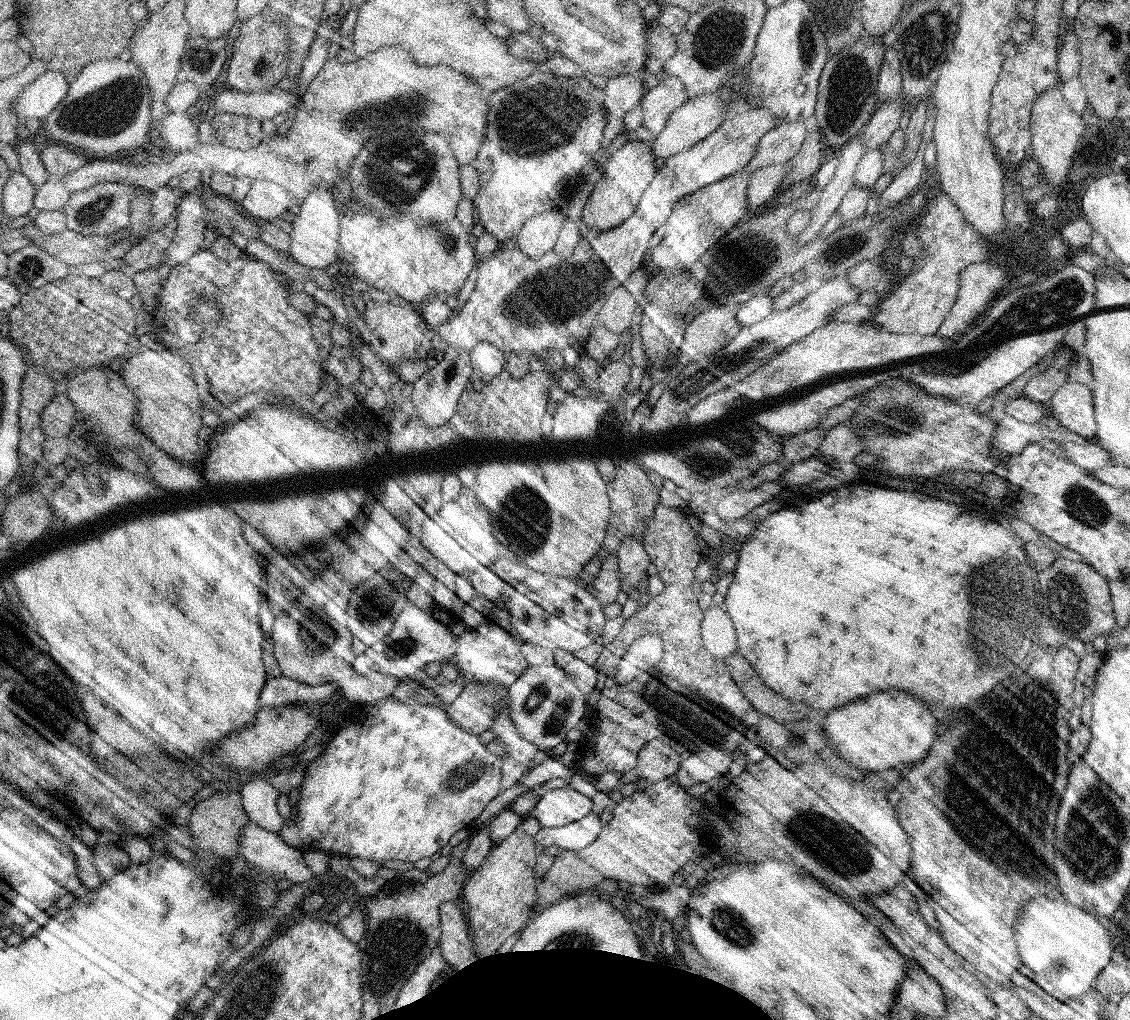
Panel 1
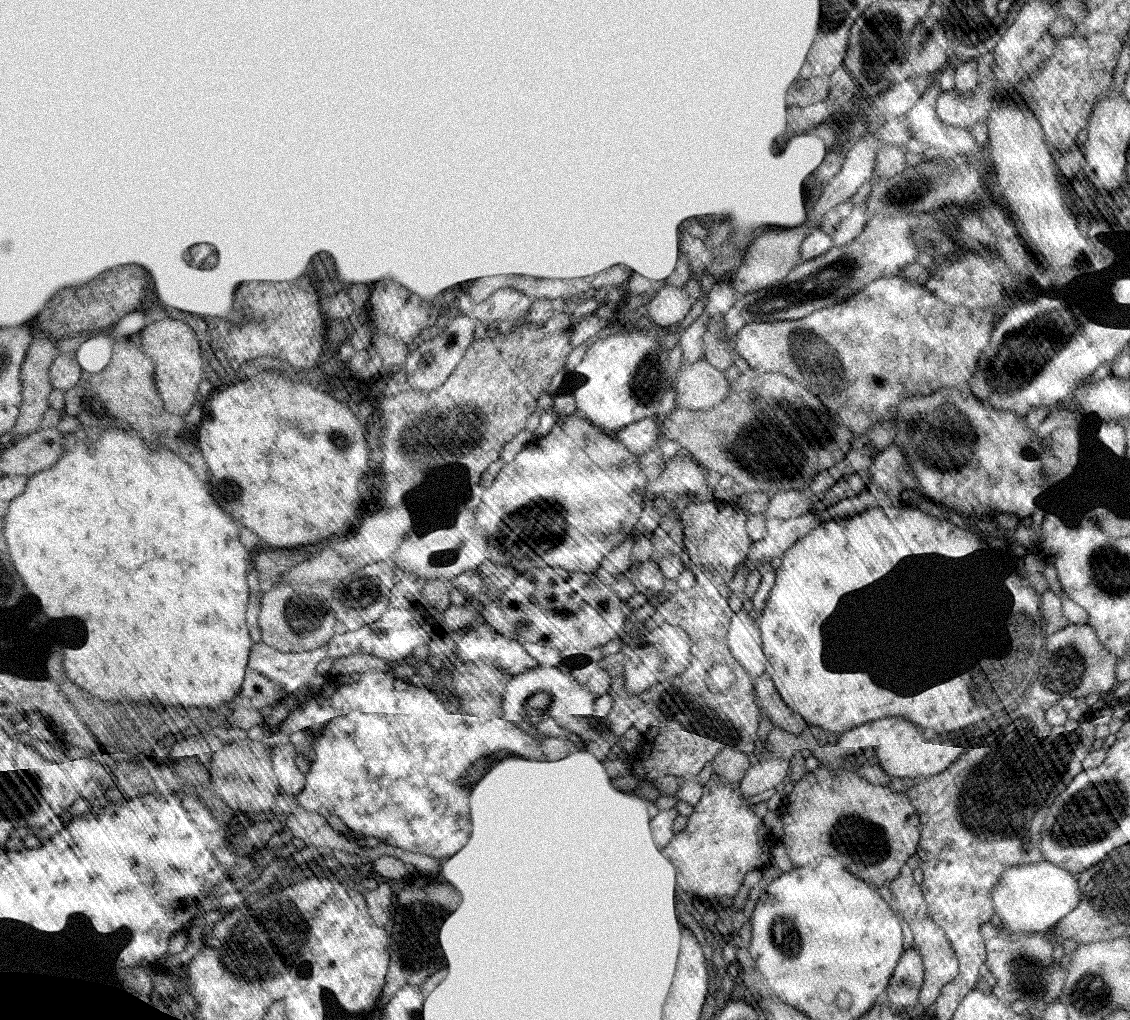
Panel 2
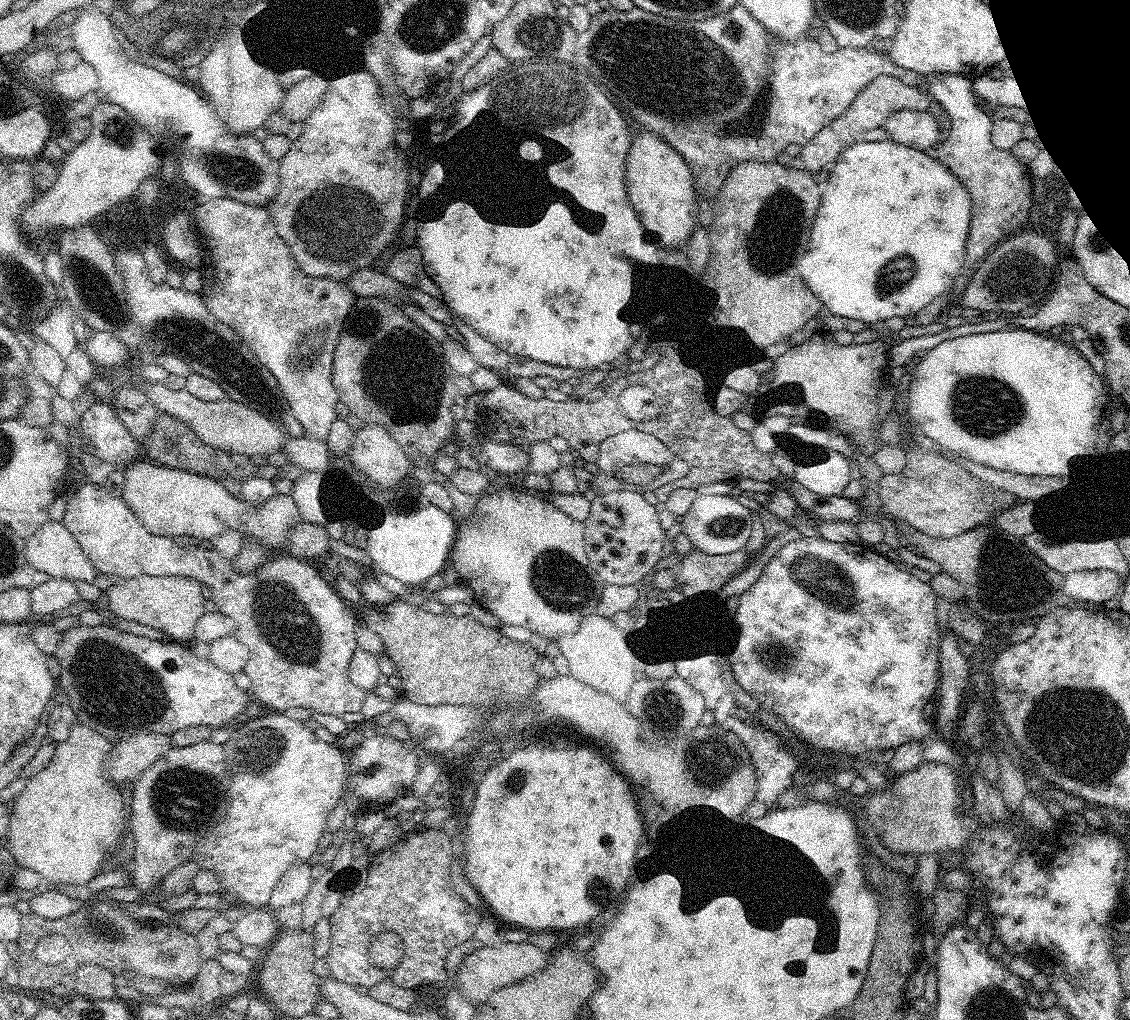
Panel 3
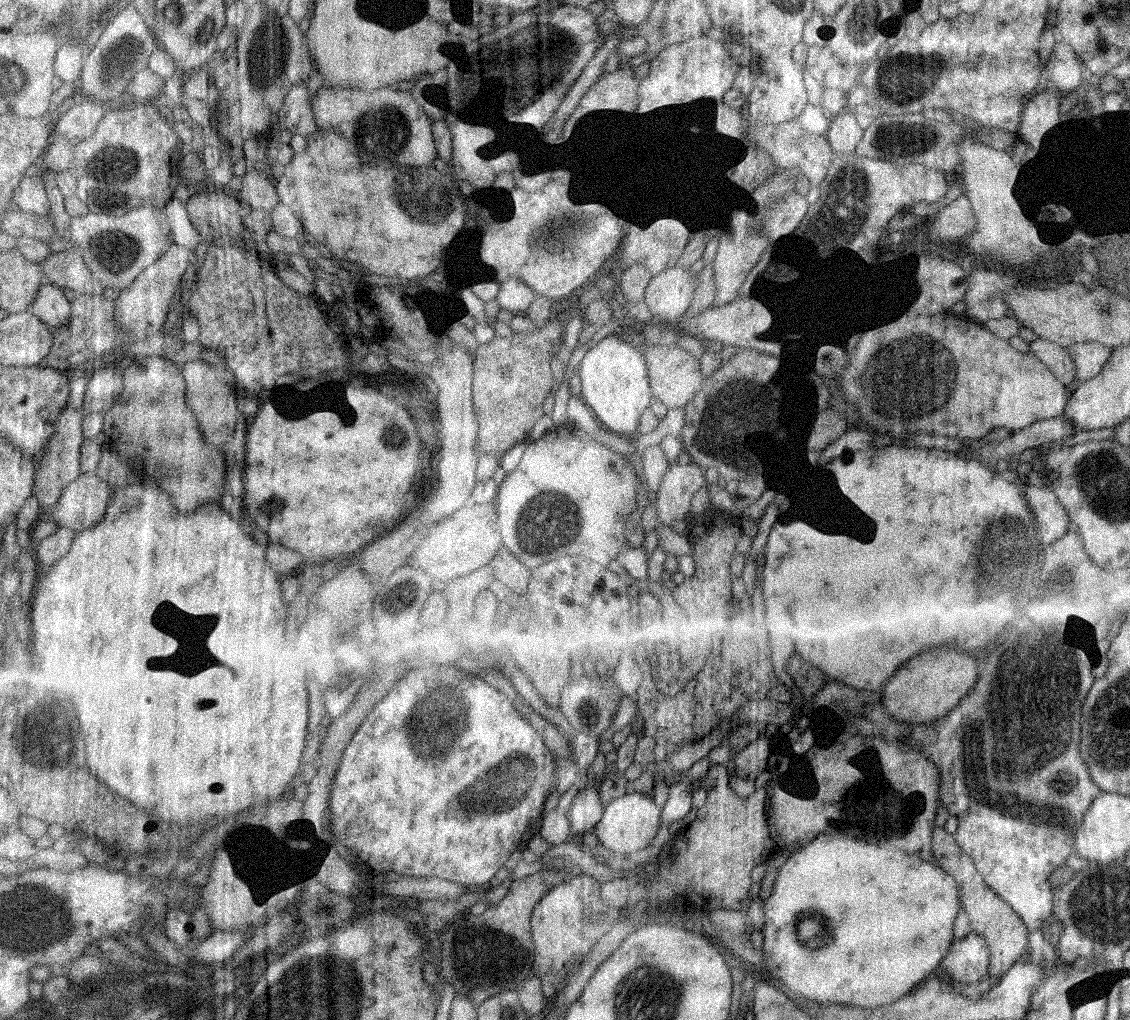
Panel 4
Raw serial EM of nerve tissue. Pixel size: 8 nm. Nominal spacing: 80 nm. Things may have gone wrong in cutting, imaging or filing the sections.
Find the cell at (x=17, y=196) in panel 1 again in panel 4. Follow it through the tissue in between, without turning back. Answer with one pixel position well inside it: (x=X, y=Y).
(x=32, y=196)

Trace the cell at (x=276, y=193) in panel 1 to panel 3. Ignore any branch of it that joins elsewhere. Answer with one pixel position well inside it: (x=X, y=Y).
(x=256, y=927)

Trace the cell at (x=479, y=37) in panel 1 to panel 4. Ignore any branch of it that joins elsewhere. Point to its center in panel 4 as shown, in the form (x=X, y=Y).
(x=367, y=32)

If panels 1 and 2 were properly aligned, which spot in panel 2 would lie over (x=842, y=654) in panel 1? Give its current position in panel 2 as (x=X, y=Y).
(x=856, y=683)

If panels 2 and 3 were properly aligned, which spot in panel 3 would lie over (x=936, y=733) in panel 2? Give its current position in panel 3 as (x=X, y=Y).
(x=636, y=133)

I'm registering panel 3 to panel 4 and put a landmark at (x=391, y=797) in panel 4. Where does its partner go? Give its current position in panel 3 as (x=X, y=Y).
(x=860, y=693)

